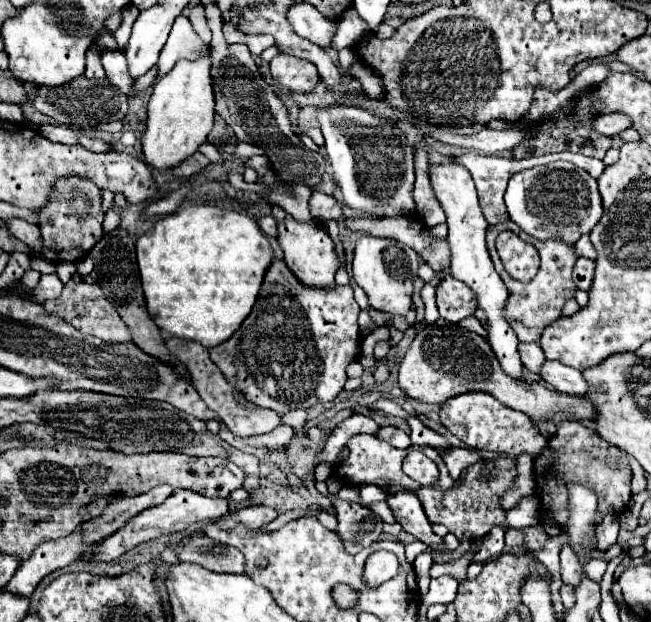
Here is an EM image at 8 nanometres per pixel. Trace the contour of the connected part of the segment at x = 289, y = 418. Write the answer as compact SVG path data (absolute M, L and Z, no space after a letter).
M298 409L298 411L292 411L292 413L282 415L282 419L284 419L284 423L288 423L288 425L292 425L292 427L296 429L298 425L304 427L304 423L306 423L306 415L308 415L306 409Z

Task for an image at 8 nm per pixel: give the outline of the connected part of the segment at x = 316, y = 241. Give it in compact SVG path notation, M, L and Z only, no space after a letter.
M286 215L284 221L278 223L278 243L284 251L284 261L290 267L290 271L308 287L330 287L334 285L334 273L338 269L338 257L334 253L334 243L328 237L328 233L318 225L318 223L306 223L306 221L296 221L292 215Z

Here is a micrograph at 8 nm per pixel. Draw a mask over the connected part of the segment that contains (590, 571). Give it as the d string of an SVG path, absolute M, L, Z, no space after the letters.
M592 558L590 563L585 567L586 574L590 579L599 583L601 581L600 574L606 570L607 564L608 562L603 559Z

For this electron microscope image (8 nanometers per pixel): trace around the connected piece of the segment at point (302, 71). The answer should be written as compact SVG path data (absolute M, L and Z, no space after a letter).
M276 55L270 61L272 79L292 93L310 93L318 83L316 67L294 55Z

